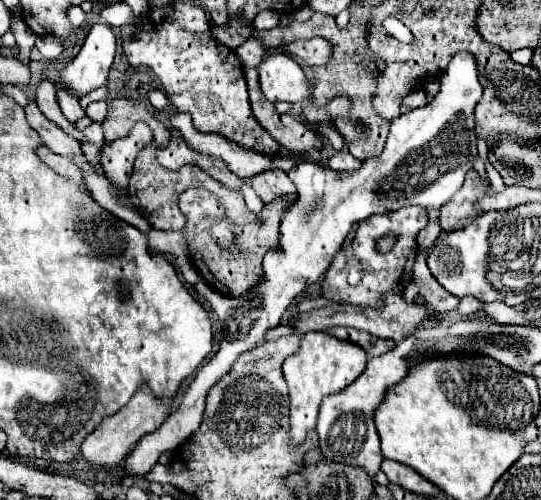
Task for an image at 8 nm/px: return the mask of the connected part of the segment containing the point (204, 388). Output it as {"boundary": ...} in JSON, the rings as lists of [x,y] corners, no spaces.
{"boundary":[[[464,51],[456,53],[440,83],[440,93],[426,107],[414,109],[390,121],[390,133],[382,155],[364,161],[356,173],[344,175],[328,167],[318,167],[316,163],[300,163],[288,171],[298,189],[298,199],[280,223],[282,253],[268,251],[264,255],[264,281],[254,291],[238,299],[216,297],[210,301],[222,321],[220,351],[198,371],[196,379],[182,397],[180,409],[172,413],[158,431],[140,439],[136,449],[126,459],[130,473],[148,473],[162,451],[176,449],[182,439],[188,439],[200,427],[206,393],[226,375],[240,355],[262,345],[266,341],[266,333],[282,323],[282,315],[292,301],[308,285],[322,277],[322,273],[330,267],[332,257],[342,249],[342,241],[346,239],[352,223],[408,205],[440,209],[462,187],[464,175],[472,169],[478,155],[474,105],[482,97],[482,85],[478,81],[474,57]]]}

